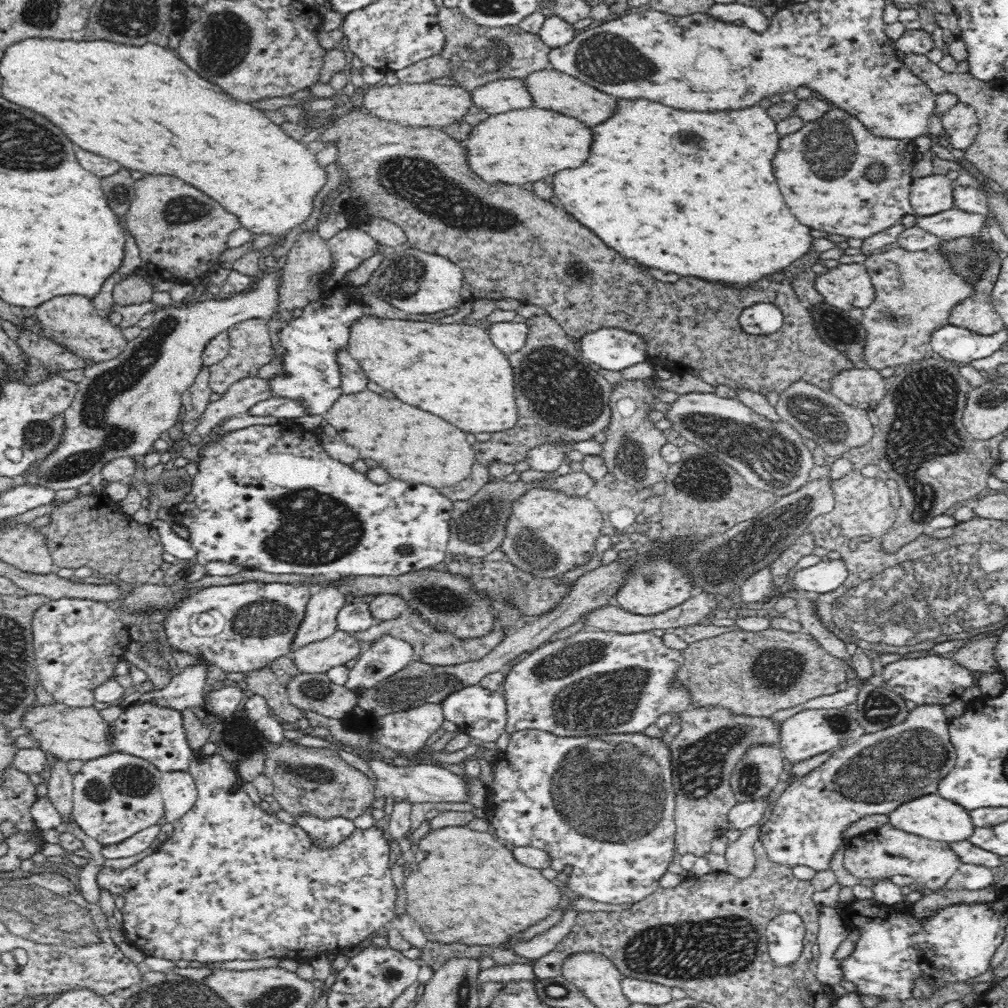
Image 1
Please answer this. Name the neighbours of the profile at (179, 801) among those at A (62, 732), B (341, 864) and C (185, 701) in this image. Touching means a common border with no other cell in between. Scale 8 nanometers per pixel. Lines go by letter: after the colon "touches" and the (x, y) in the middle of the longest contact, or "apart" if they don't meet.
A: apart
B: touches (195, 798)
C: apart

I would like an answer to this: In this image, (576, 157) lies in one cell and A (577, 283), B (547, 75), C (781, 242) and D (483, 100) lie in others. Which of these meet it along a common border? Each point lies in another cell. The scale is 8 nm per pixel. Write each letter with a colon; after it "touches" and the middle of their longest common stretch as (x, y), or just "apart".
A: touches (478, 175)
B: touches (562, 114)
C: touches (583, 162)
D: touches (511, 109)

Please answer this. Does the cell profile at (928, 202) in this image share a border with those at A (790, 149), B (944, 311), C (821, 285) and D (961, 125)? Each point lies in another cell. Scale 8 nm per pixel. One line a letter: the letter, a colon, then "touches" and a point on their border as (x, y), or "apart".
A: touches (908, 196)
B: apart
C: apart
D: apart

